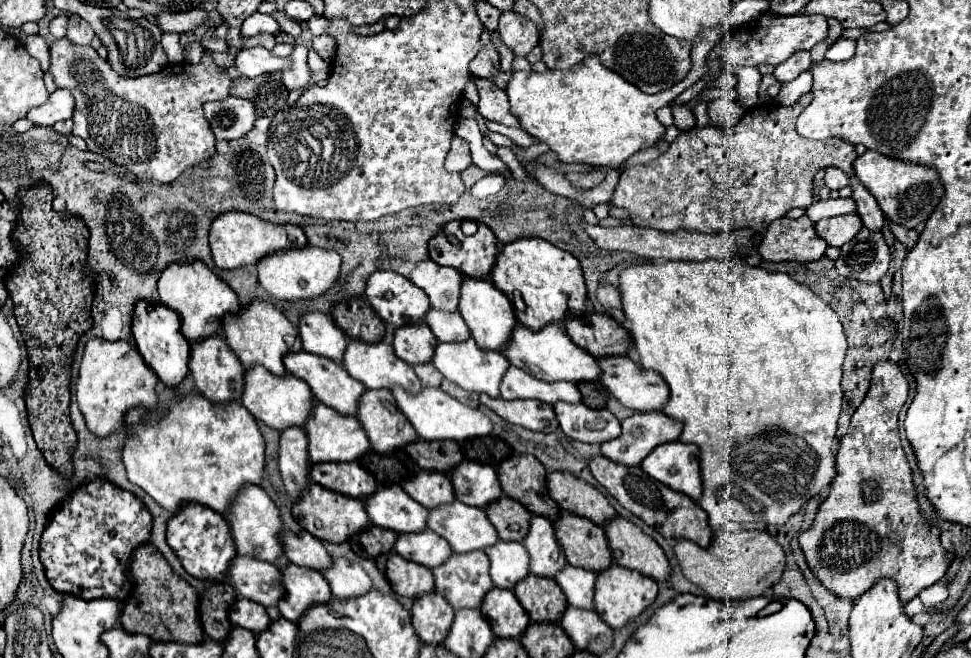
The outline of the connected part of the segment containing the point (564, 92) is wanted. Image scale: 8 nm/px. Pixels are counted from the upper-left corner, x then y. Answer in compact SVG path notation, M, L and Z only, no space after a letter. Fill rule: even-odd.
M719 27L705 29L692 48L690 74L682 82L658 94L640 92L622 76L602 66L598 56L586 56L586 60L568 70L512 72L506 84L510 110L520 118L520 126L528 134L536 136L558 154L560 162L618 168L634 152L646 150L662 138L666 128L656 120L654 112L666 106L708 72L707 56L721 37Z

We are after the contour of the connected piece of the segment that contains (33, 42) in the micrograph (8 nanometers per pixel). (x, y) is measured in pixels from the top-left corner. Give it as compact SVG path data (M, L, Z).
M28 36L28 42L26 42L26 46L24 46L26 50L28 50L28 54L30 56L34 56L38 62L40 62L40 66L42 66L42 70L44 72L48 72L48 64L50 64L50 54L48 54L48 46L46 46L46 42L44 42L44 38L42 36Z

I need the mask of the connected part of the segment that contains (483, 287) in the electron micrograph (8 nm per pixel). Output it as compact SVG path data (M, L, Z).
M464 278L458 312L462 314L464 322L468 324L470 332L472 332L472 338L476 340L476 344L482 350L502 352L512 338L512 330L518 324L510 300L498 288L494 288L494 284L490 280L466 280Z

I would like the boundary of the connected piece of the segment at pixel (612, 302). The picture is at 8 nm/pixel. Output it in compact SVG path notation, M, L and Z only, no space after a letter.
M610 284L598 286L598 302L600 302L606 310L620 308L620 292L618 292L614 286L610 286Z

